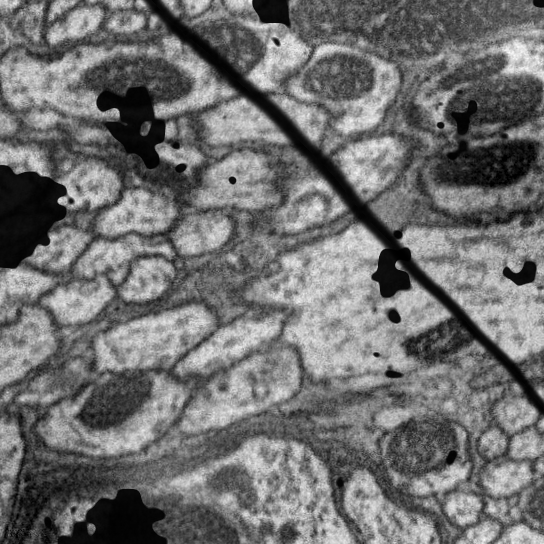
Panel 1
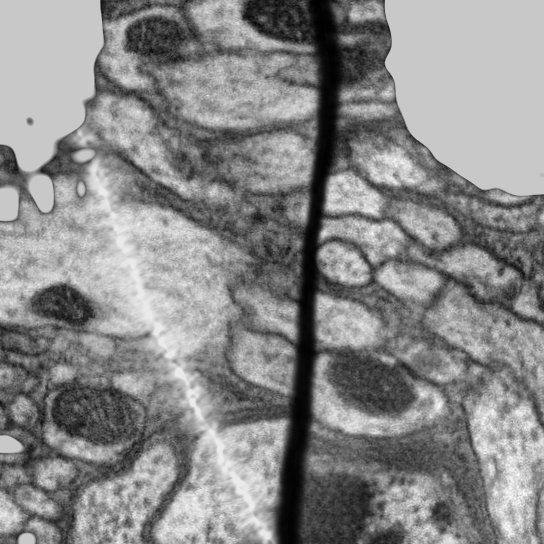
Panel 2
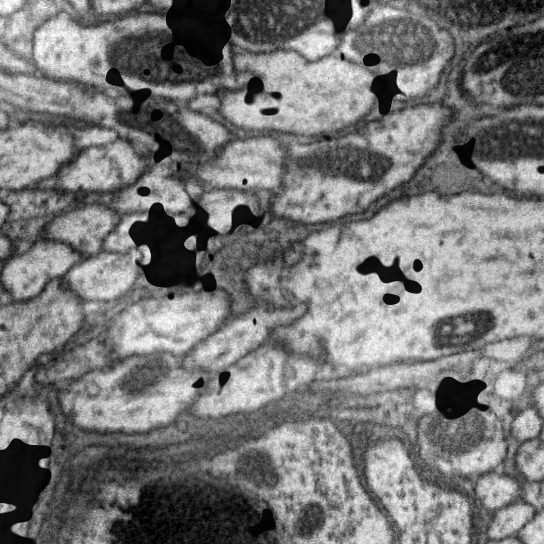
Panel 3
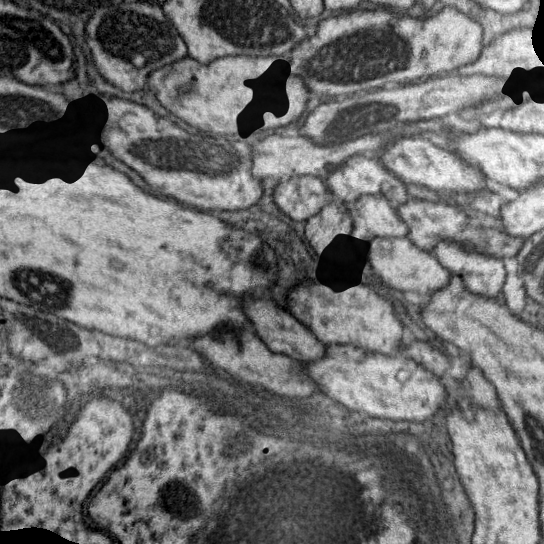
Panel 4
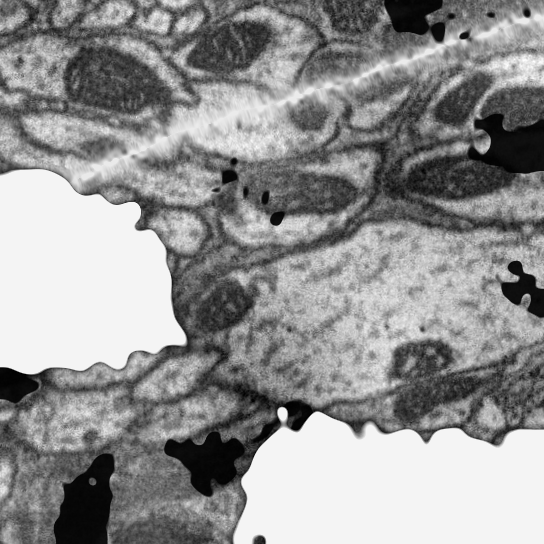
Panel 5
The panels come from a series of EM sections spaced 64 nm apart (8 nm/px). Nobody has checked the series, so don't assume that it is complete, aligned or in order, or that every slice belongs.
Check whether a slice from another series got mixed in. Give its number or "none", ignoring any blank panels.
none

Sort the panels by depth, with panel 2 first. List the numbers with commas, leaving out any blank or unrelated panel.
2, 1, 3, 4, 5

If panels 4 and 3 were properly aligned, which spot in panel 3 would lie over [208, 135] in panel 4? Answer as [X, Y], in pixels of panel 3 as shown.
[314, 139]

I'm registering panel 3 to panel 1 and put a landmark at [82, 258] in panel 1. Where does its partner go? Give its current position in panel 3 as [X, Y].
[117, 231]

